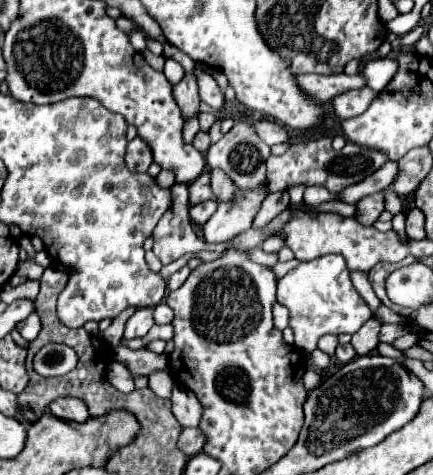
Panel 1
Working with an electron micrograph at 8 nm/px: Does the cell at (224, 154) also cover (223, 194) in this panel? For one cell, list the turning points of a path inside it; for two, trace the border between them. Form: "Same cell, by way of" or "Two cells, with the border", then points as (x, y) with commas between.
Two cells, with the border (209, 168), (222, 169), (229, 177), (231, 177), (231, 179), (234, 181), (234, 184), (237, 184), (239, 186), (239, 189), (241, 191)

